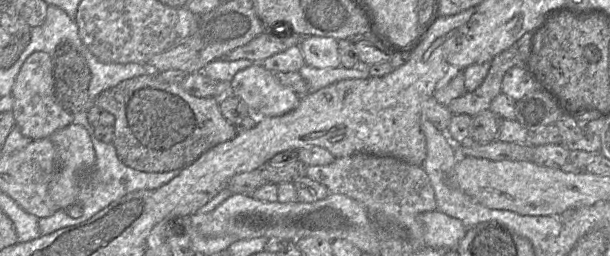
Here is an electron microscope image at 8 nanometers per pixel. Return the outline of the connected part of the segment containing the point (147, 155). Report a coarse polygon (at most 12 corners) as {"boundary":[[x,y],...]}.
{"boundary":[[158,74],[95,104],[142,172],[183,169],[237,135],[219,100]]}

